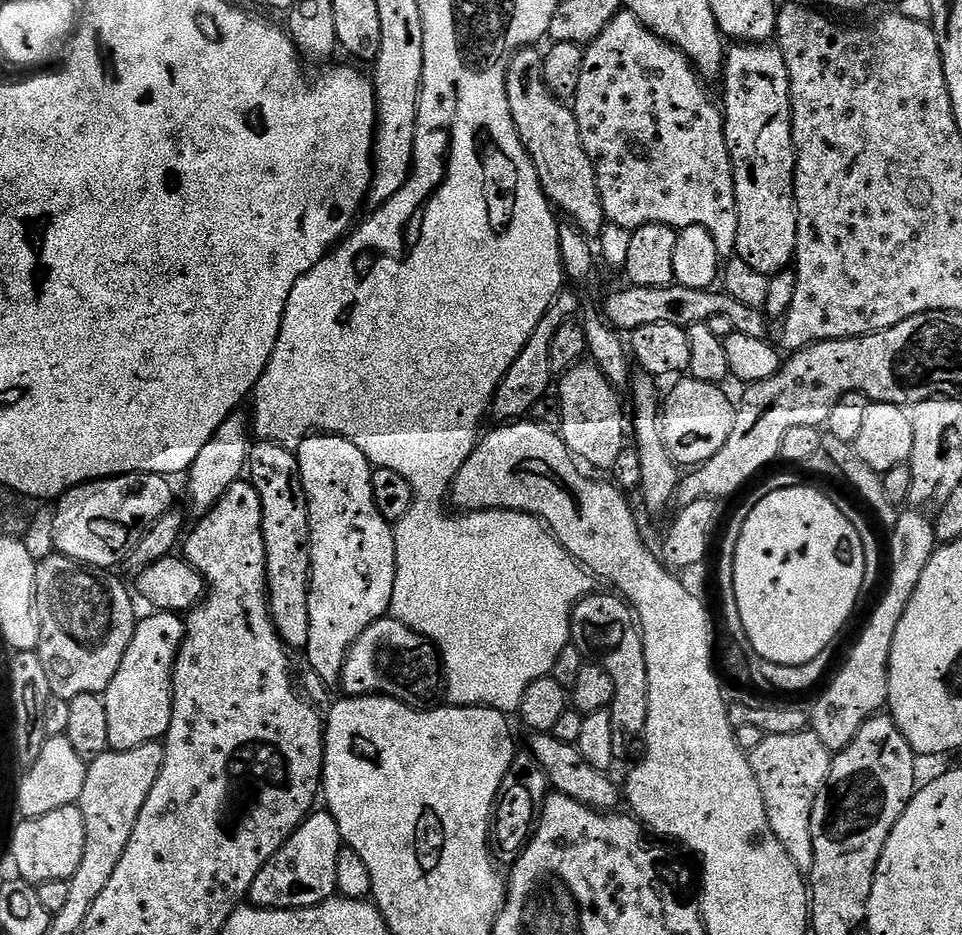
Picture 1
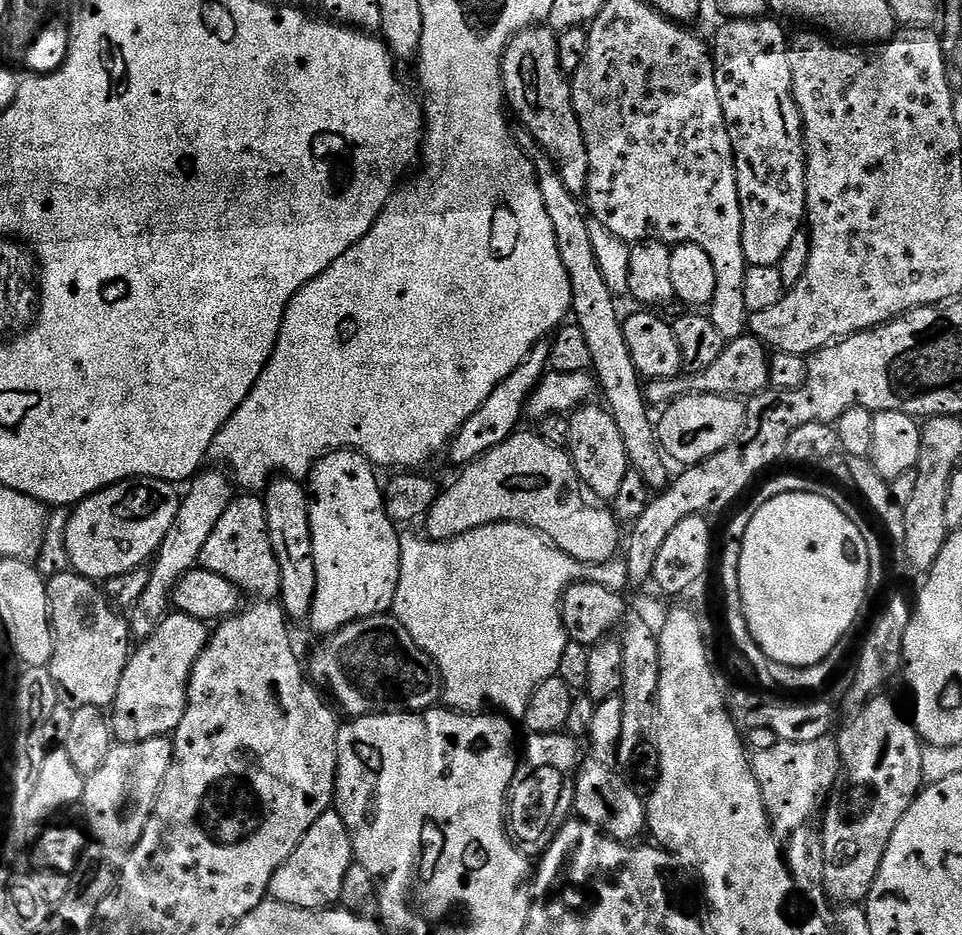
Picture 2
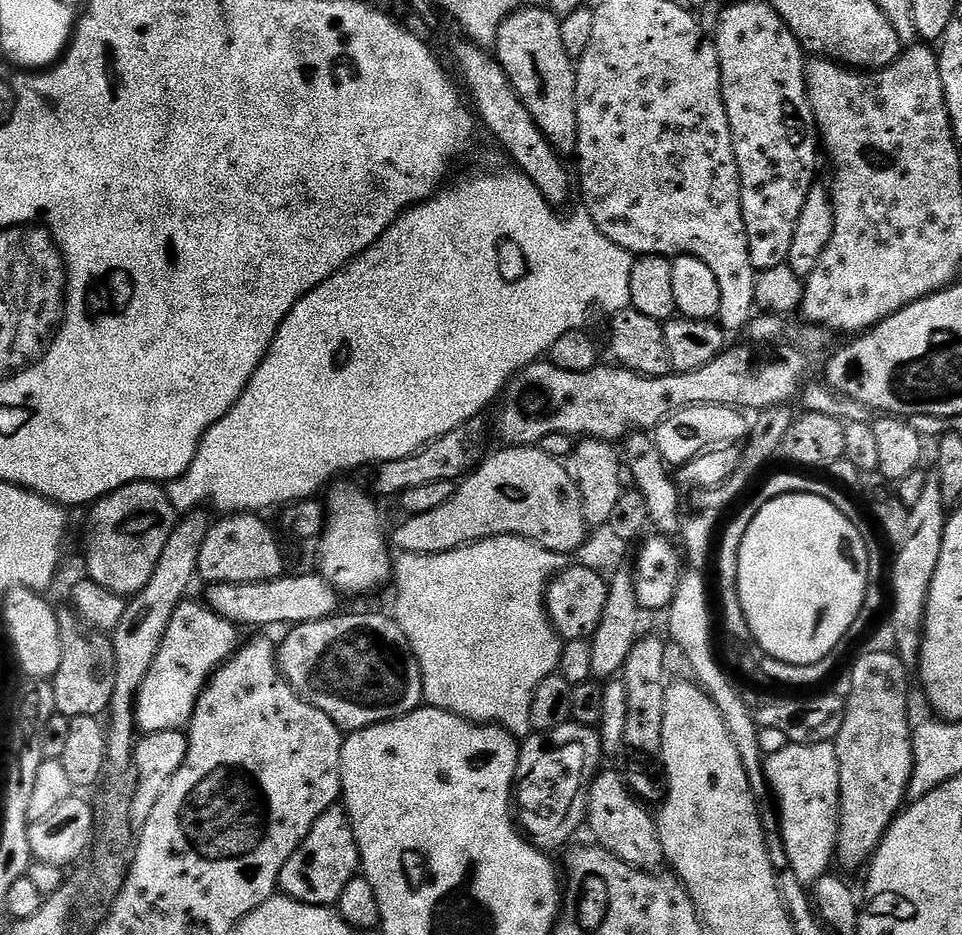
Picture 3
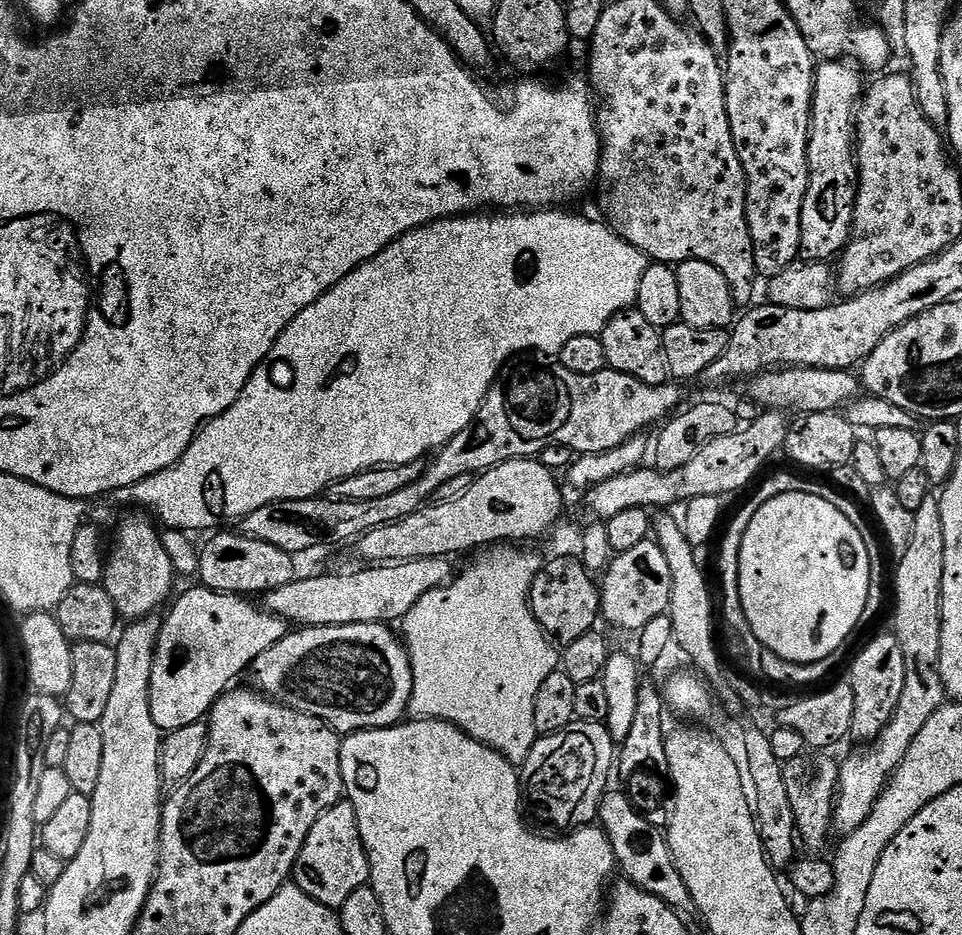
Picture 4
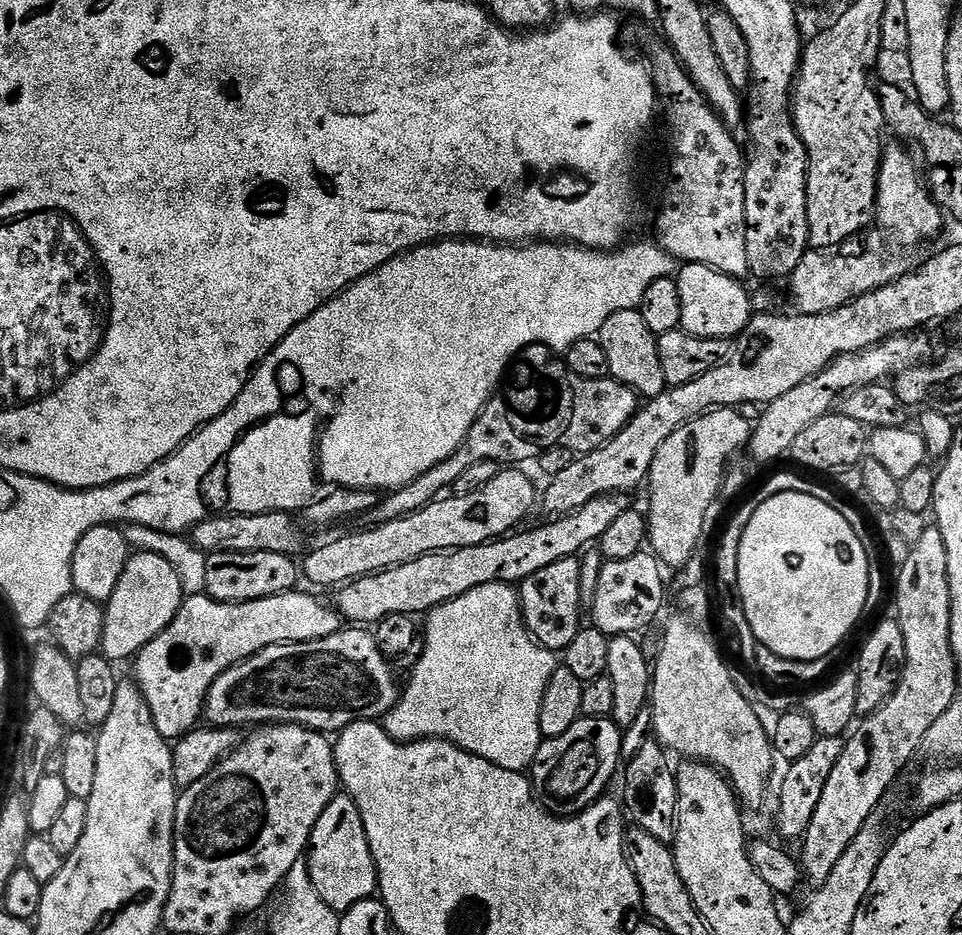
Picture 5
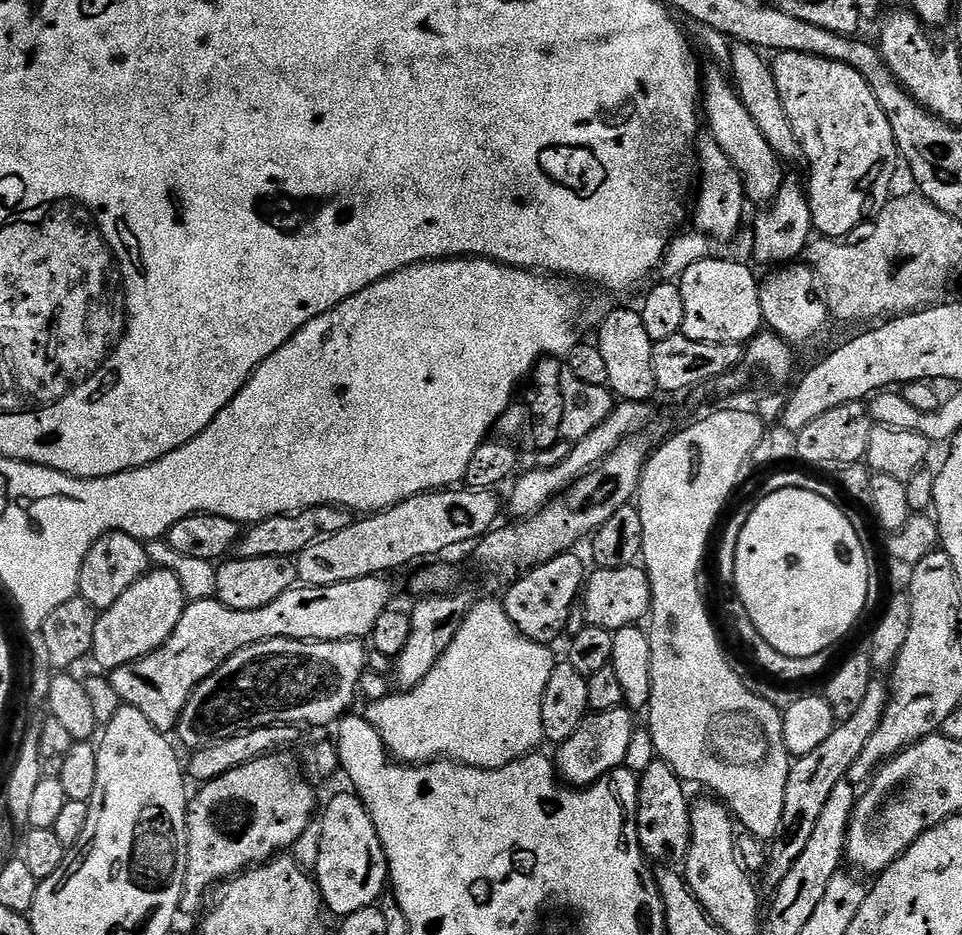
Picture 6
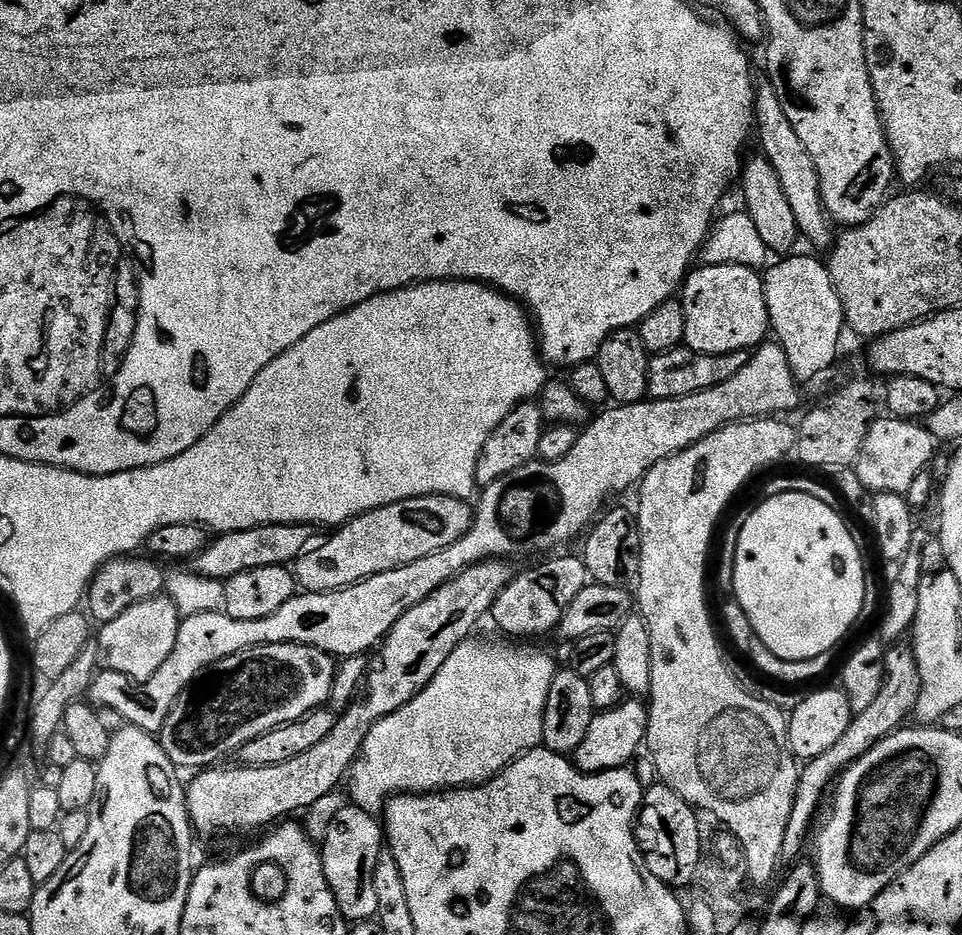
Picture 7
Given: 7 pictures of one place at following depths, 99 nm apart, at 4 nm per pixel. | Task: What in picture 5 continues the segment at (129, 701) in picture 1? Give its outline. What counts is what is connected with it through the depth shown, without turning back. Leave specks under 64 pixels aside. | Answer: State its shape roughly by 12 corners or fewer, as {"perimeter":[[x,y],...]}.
{"perimeter":[[300,591],[185,599],[134,658],[164,740],[201,723],[210,686],[342,617]]}

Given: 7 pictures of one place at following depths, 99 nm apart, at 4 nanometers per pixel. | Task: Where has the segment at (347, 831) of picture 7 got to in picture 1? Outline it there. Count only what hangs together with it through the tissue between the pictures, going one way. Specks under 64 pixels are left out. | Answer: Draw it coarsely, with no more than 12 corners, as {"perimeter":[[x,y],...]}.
{"perimeter":[[313,811],[258,870],[258,908],[337,895],[338,822]]}

